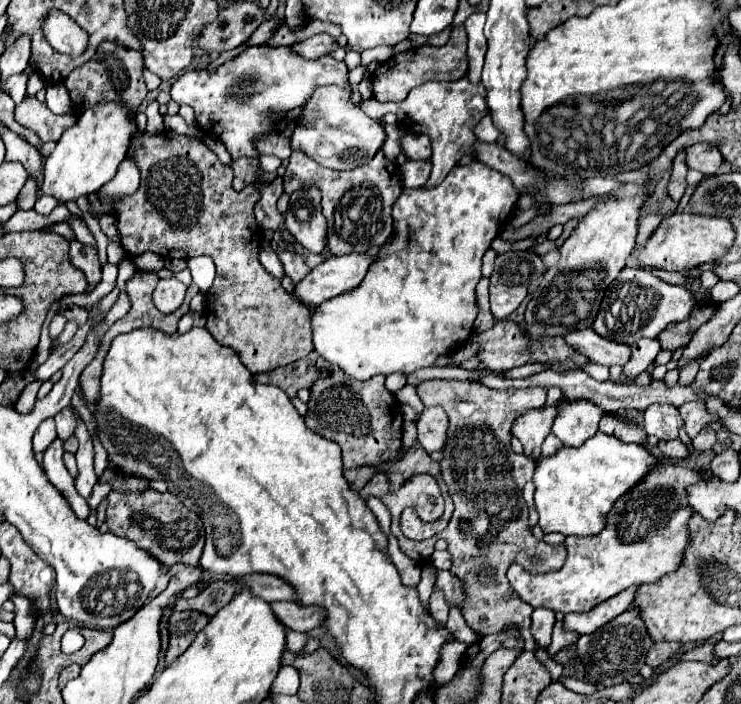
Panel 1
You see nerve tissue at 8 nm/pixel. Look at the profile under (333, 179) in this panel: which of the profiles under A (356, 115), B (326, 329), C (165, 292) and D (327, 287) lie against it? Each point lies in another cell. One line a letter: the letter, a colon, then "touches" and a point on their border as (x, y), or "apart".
A: touches (330, 167)
B: touches (391, 212)
C: apart
D: touches (349, 253)

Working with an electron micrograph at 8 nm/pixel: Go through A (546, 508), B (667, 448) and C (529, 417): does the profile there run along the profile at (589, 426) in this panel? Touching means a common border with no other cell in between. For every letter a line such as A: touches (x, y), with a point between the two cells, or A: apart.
A: touches (582, 444)
B: apart
C: touches (557, 413)

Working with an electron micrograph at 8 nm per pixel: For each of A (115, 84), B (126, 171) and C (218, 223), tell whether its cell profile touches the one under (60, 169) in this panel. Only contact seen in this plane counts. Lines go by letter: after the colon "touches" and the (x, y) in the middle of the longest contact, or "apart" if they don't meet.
A: touches (110, 100)
B: touches (115, 174)
C: touches (129, 146)

